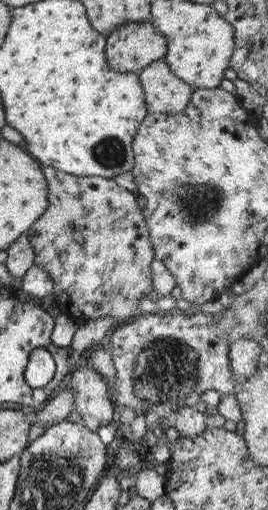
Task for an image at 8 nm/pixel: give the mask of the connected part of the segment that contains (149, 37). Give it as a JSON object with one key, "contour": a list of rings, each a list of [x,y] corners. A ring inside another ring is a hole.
{"contour":[[[143,21],[143,25],[121,23],[105,43],[107,67],[117,73],[138,74],[165,54],[165,37],[149,21]]]}

